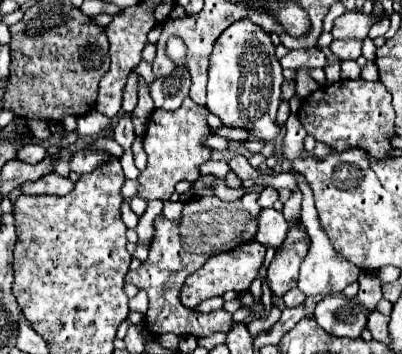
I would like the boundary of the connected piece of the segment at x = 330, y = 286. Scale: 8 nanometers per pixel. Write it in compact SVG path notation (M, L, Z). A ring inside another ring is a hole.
M296 174L296 180L298 180L298 186L304 194L304 200L302 200L302 224L306 226L308 230L308 236L310 236L310 252L308 256L304 258L302 266L300 266L300 276L298 276L298 288L306 294L306 296L326 296L326 294L340 294L348 284L352 284L354 280L358 280L358 274L360 270L350 264L348 260L344 260L328 242L328 236L324 234L322 226L320 226L320 220L318 220L318 212L314 208L314 198L312 198L312 190L310 186L306 184L306 180Z

